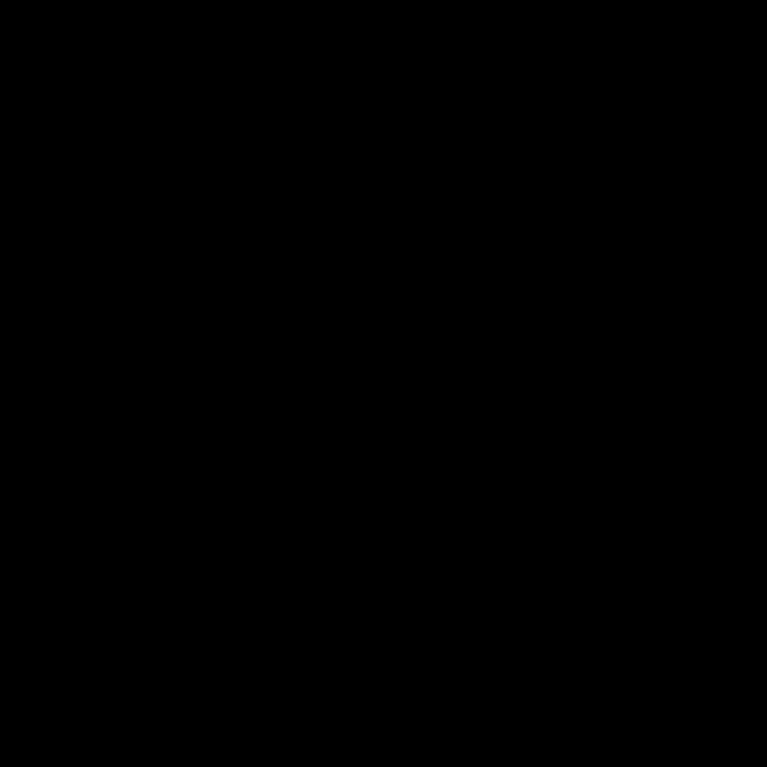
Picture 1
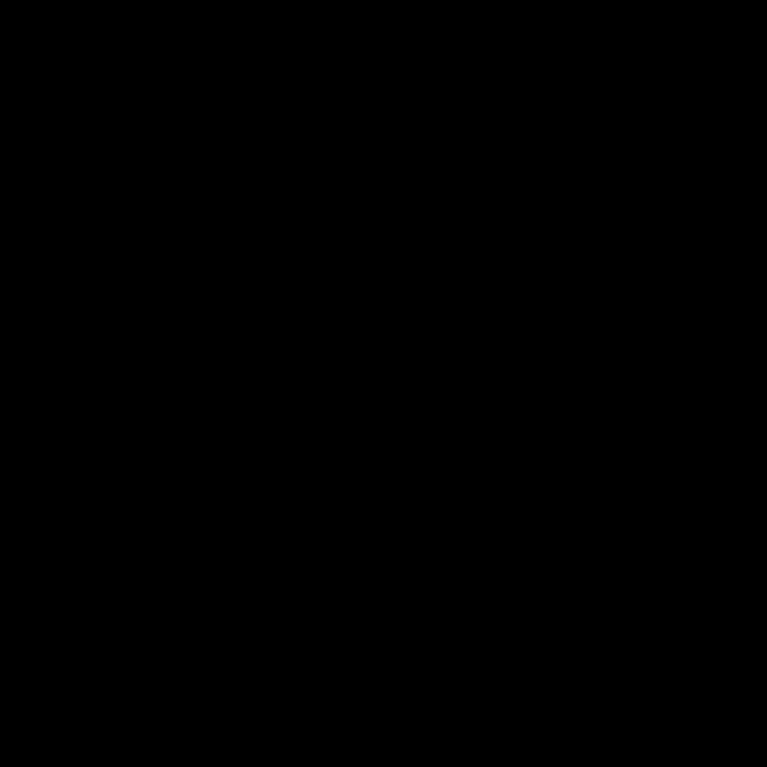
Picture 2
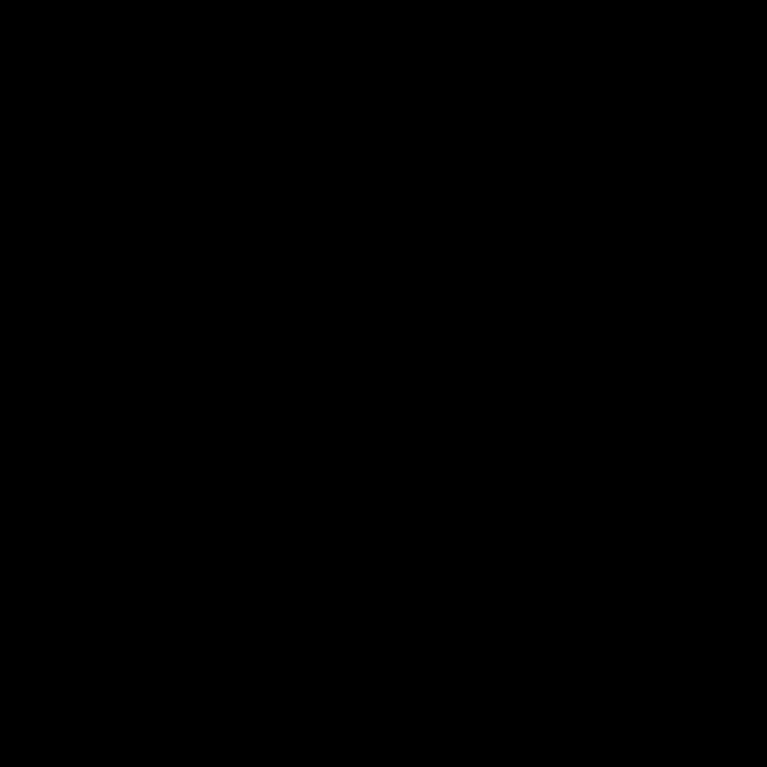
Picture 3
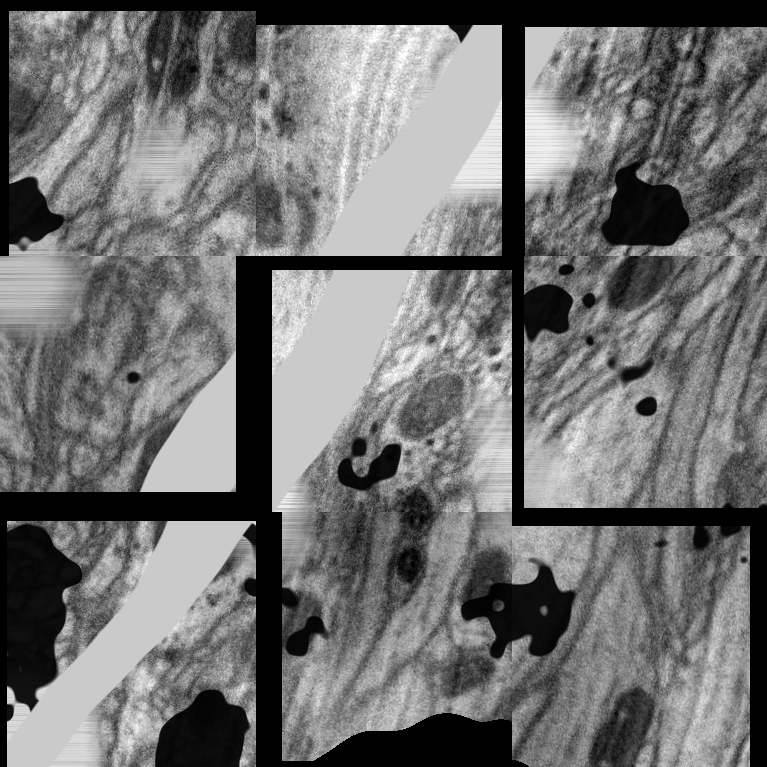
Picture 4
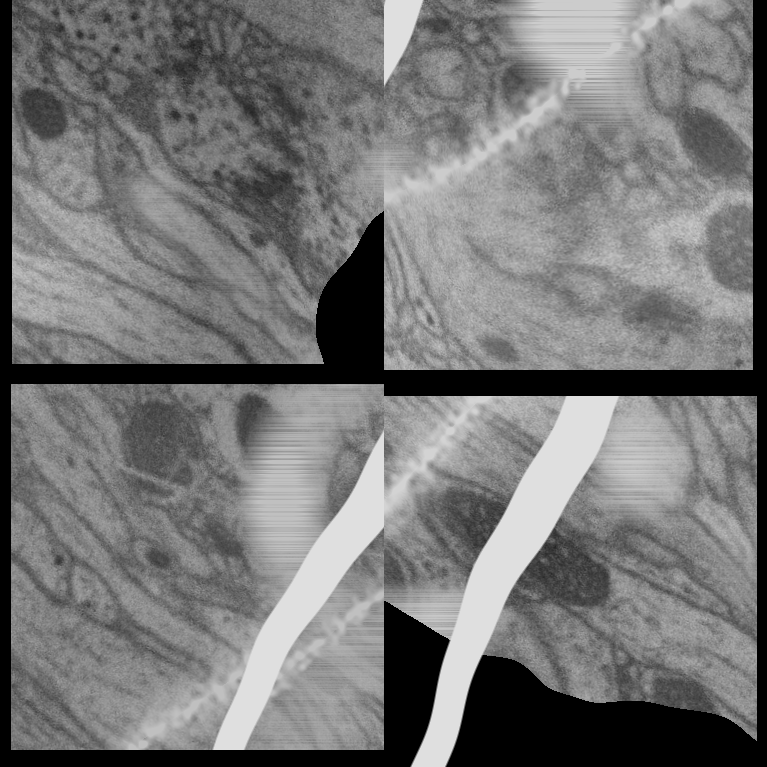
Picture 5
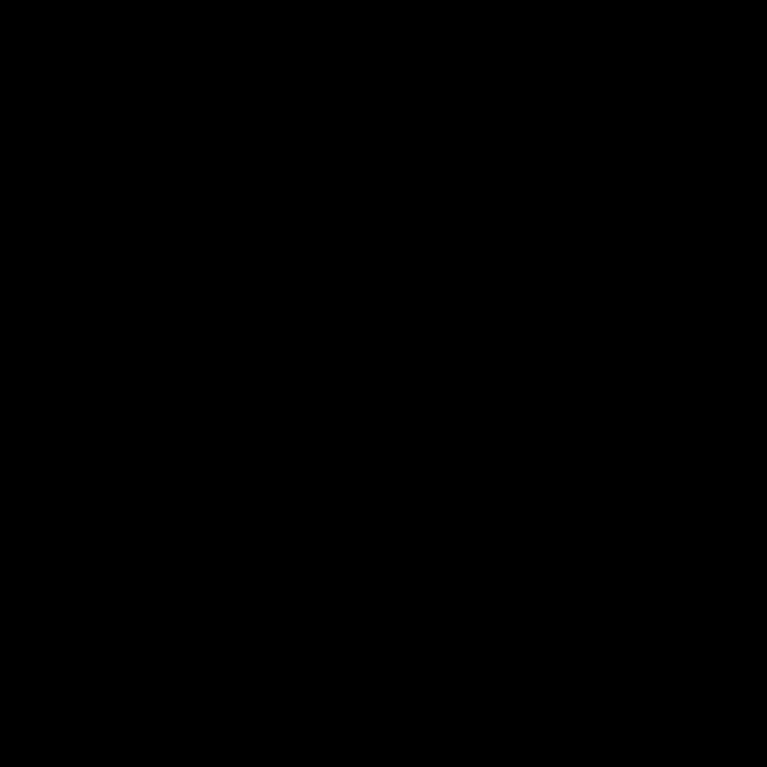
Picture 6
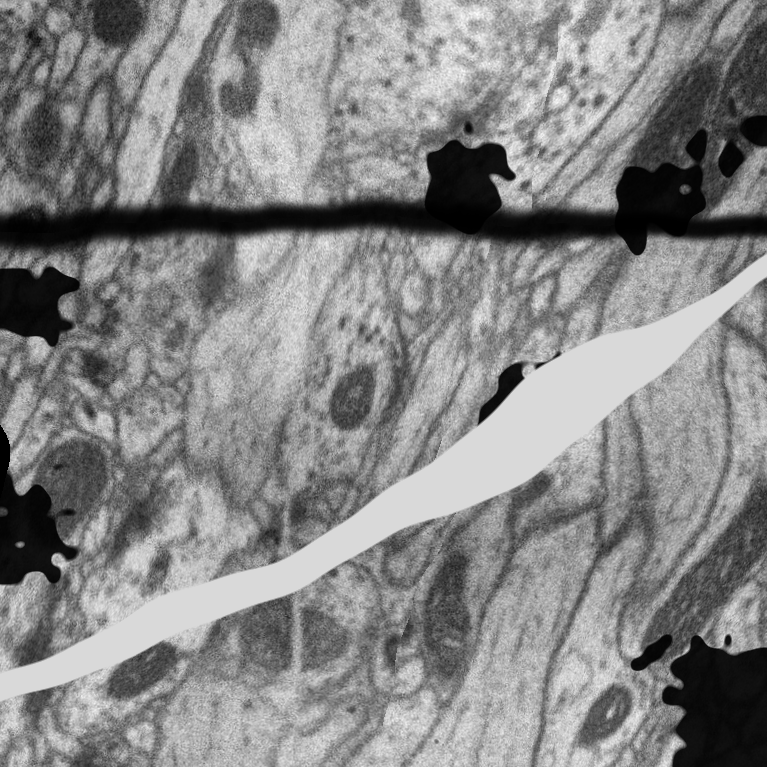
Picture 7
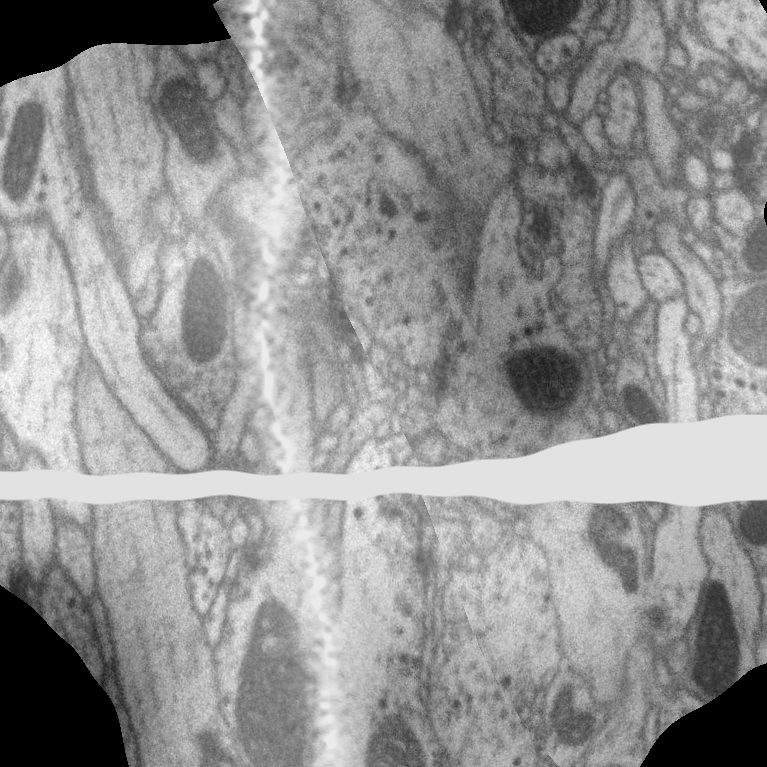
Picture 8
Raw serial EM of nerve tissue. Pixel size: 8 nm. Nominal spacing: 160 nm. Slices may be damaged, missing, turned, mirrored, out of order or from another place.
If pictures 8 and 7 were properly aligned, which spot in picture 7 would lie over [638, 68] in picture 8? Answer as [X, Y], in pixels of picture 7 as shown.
[18, 379]

